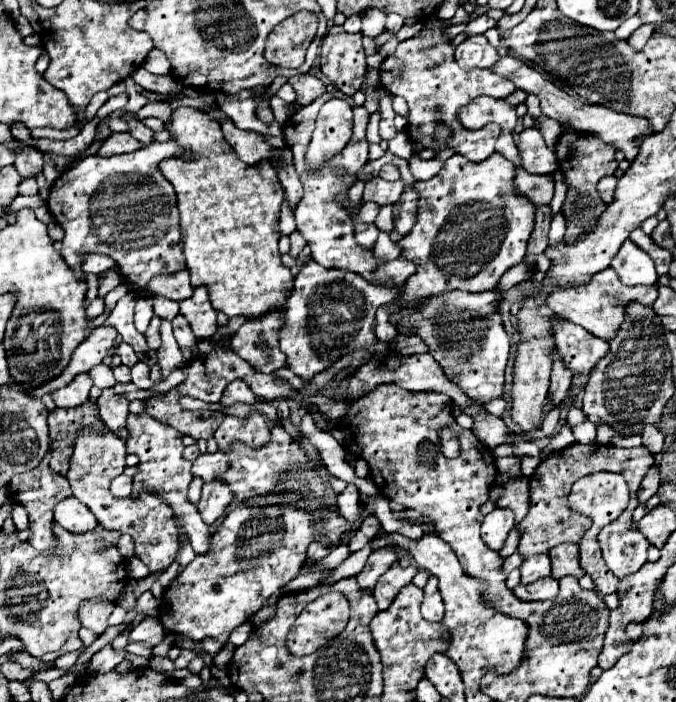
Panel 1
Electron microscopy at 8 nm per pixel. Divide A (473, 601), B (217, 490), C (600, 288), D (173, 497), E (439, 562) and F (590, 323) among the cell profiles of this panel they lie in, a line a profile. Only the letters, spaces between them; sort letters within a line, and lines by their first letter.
A E
B
C F
D

